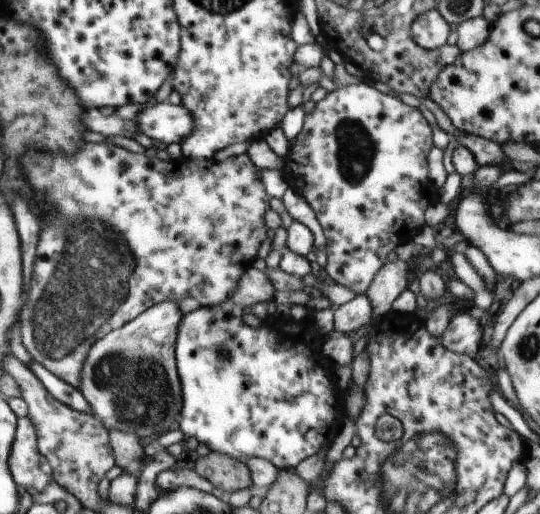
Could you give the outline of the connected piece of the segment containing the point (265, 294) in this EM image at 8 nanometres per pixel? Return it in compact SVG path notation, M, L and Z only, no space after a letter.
M250 266L237 284L237 288L230 294L233 307L244 309L258 302L274 300L276 289L267 278L266 271L259 271Z

